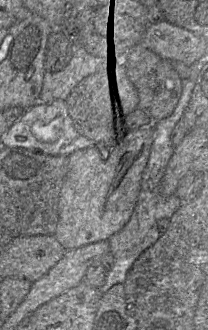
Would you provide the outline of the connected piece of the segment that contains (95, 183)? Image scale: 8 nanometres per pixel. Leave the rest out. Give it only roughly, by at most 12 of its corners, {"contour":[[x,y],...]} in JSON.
{"contour":[[153,127],[68,156],[54,233],[108,241],[138,202]]}

